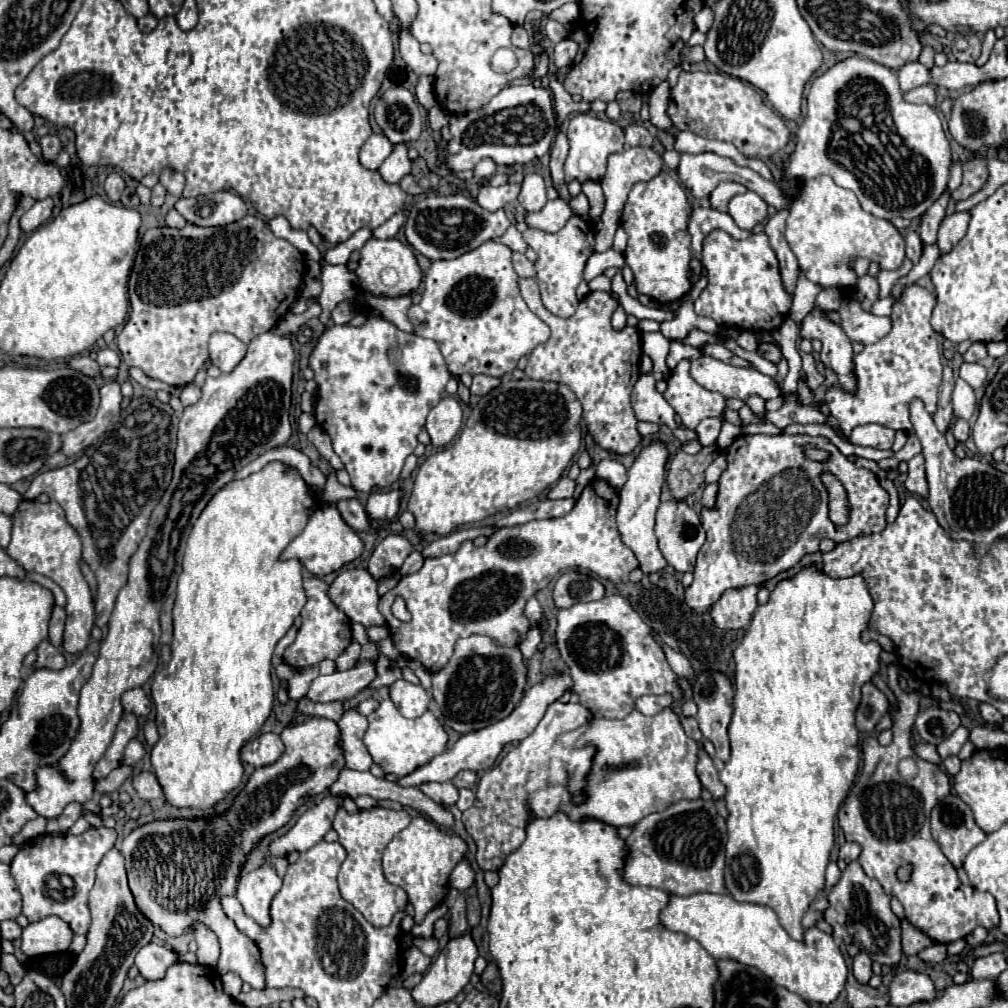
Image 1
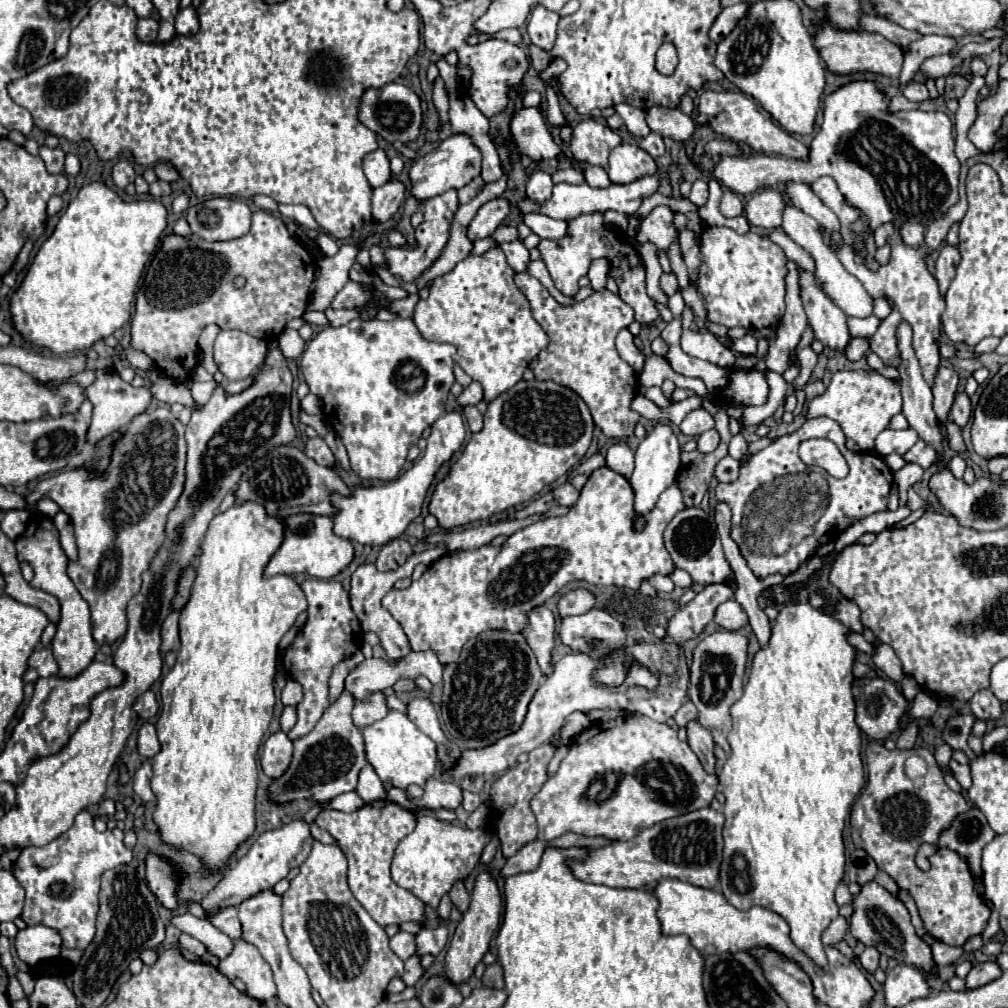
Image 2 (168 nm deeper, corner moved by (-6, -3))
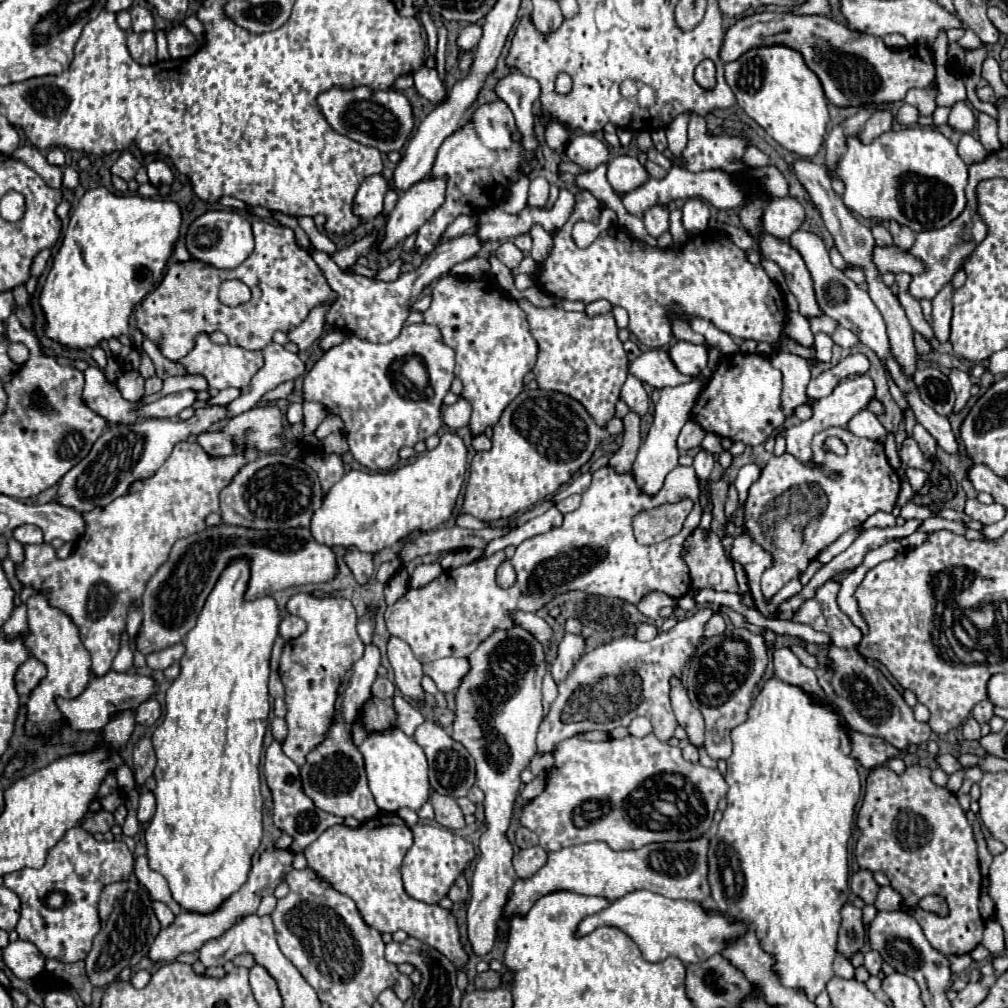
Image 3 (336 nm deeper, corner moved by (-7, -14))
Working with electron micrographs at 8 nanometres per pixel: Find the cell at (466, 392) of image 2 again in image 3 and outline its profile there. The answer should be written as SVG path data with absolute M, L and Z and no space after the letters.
M459 398L453 406L447 406L443 410L443 422L453 430L469 426L469 420L471 420L471 404L465 398Z

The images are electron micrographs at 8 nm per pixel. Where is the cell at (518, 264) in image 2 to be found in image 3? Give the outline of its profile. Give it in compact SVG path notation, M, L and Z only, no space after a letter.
M503 242L499 248L497 248L497 258L507 266L507 268L517 268L523 260L523 252L513 244L513 242Z

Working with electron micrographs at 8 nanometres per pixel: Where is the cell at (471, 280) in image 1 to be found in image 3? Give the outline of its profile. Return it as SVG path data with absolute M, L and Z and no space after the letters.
M441 276L433 288L433 300L429 310L423 312L423 322L437 326L443 342L455 350L455 376L463 382L463 398L471 402L471 434L483 432L487 426L495 426L505 406L523 390L523 378L529 370L533 370L537 362L539 346L531 336L529 322L525 312L519 308L517 300L509 298L503 290L499 290L489 280L461 280L455 276Z

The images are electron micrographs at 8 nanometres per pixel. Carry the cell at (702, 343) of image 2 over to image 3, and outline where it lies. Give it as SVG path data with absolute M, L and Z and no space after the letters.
M679 340L669 348L669 356L683 374L699 376L703 374L707 366L707 346L705 344L691 344L691 342Z

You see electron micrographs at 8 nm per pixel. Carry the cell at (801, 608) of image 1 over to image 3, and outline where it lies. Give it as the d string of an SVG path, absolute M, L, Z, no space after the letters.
M771 676L757 698L753 698L751 708L747 712L747 720L731 730L733 740L733 754L727 758L727 776L725 782L729 784L727 792L727 810L723 812L723 818L719 822L717 834L711 838L709 844L709 884L711 884L711 896L717 904L717 910L739 918L743 922L751 922L757 938L765 952L771 952L777 960L773 970L779 972L781 984L789 988L803 988L809 1000L815 1000L815 996L825 990L825 984L829 978L833 978L833 956L837 952L837 930L841 926L841 906L849 898L849 866L847 866L847 842L851 837L853 828L853 816L855 816L855 804L861 796L861 780L857 772L857 760L851 756L851 736L849 728L843 720L843 716L831 706L831 704L817 704L803 688L787 684L775 676Z

